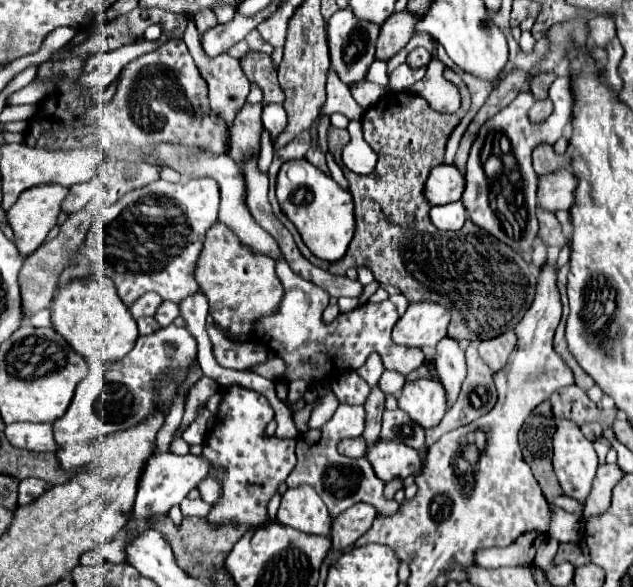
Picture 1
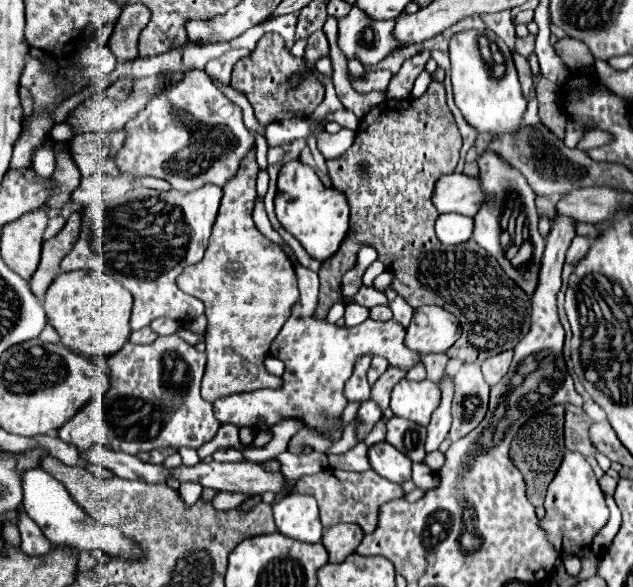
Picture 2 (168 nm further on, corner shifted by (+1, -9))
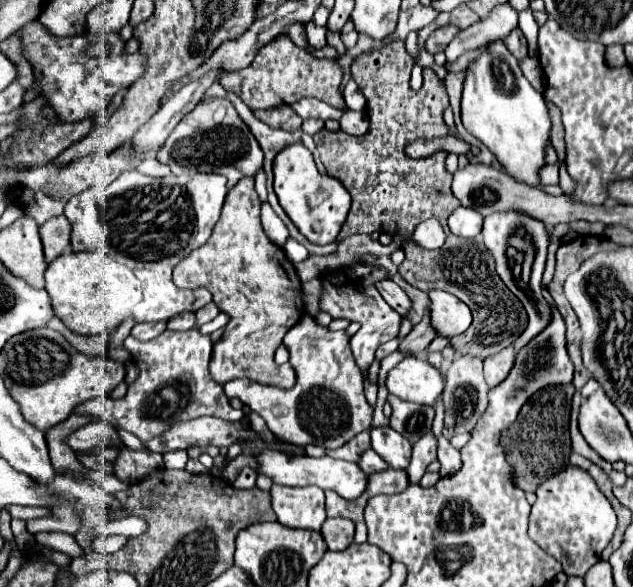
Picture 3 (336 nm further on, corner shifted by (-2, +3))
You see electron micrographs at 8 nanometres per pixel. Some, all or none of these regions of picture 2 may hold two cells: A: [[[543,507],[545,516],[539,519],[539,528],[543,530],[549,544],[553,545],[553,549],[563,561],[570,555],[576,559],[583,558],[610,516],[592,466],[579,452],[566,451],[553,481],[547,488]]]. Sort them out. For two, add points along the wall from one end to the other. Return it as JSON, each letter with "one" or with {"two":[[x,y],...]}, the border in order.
{"A":"one"}

